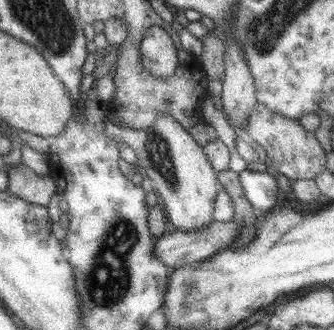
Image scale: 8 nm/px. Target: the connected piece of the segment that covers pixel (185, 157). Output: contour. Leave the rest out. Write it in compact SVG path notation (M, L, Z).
M159 115L146 130L121 129L107 121L106 135L125 143L134 150L136 165L140 166L146 178L152 181L152 189L162 199L170 225L179 231L198 231L213 220L213 207L218 190L217 171L214 171L204 155L203 149L169 115Z

